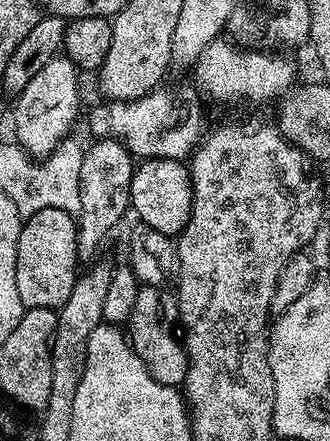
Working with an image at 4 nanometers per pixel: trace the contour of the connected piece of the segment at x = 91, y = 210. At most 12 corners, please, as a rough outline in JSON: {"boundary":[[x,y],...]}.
{"boundary":[[101,138],[84,151],[76,256],[88,264],[129,213],[134,159]]}

